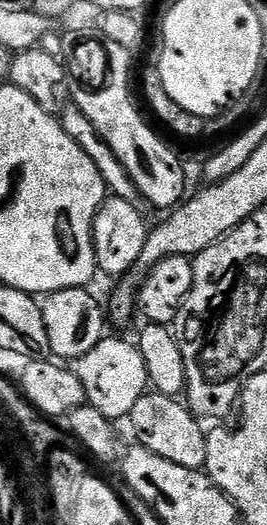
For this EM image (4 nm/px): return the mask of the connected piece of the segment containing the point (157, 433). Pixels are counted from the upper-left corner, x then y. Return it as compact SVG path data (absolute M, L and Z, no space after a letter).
M155 390L145 392L134 406L130 423L133 434L140 439L137 440L139 447L158 454L158 458L166 458L166 462L174 462L174 466L204 468L206 446L209 442L209 437L204 436L205 425L177 397L164 396Z

